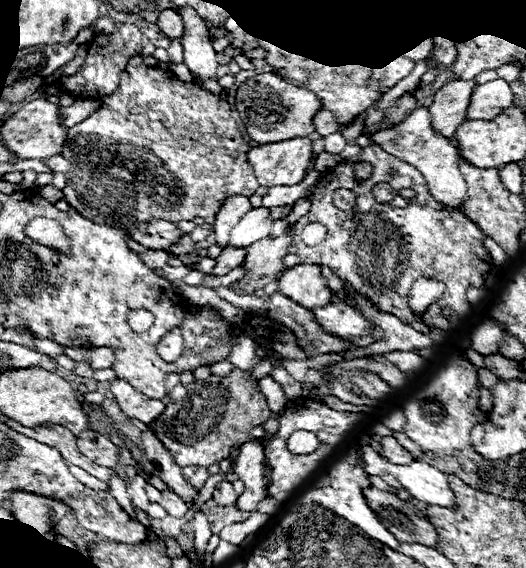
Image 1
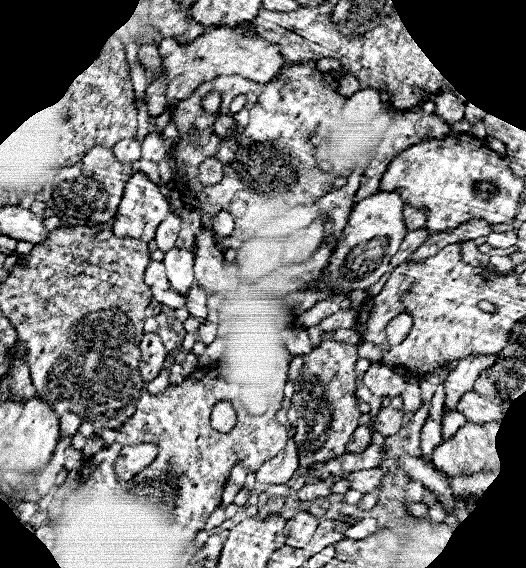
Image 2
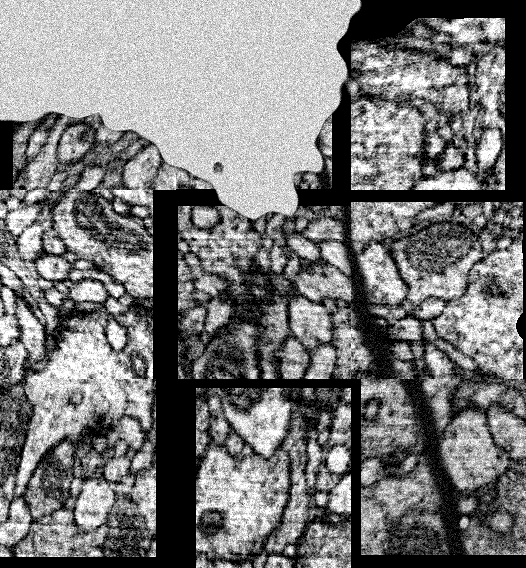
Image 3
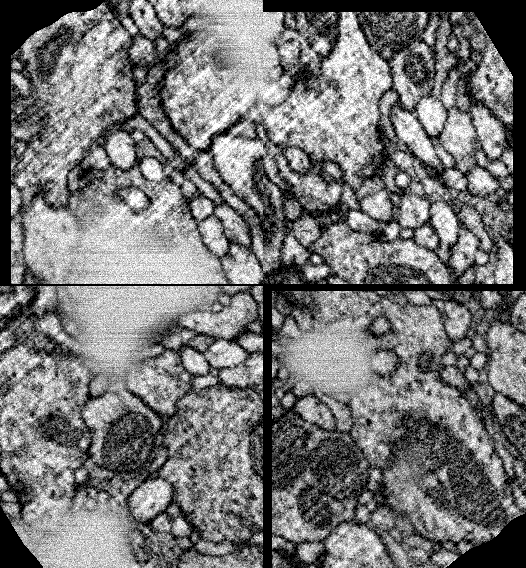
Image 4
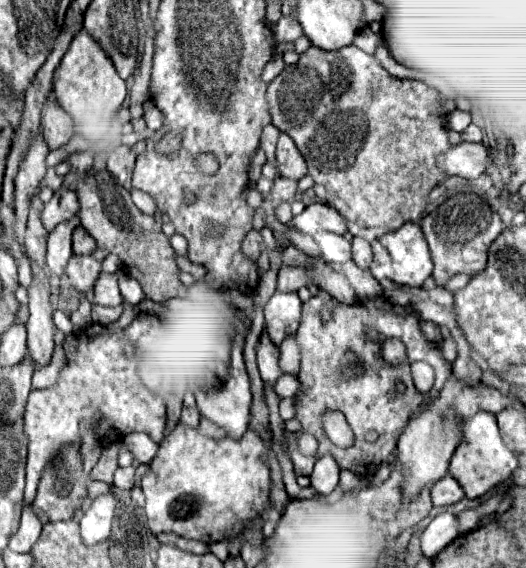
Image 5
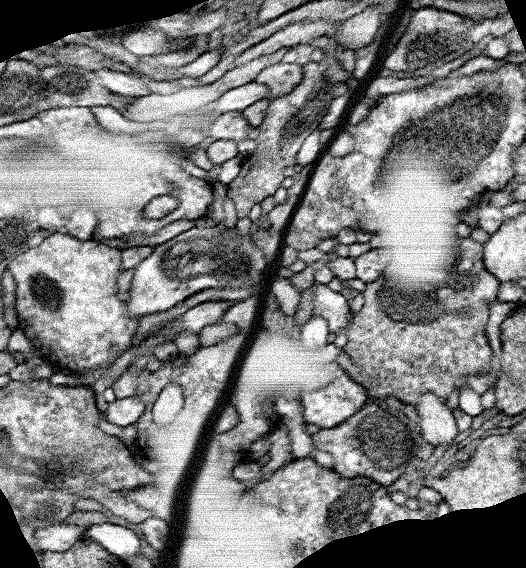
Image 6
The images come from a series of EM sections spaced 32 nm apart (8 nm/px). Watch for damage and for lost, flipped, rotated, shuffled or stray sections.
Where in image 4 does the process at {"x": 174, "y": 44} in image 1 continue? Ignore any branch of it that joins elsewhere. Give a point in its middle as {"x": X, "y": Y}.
{"x": 162, "y": 523}

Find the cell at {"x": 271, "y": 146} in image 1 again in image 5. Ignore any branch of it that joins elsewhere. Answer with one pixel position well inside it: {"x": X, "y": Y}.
{"x": 403, "y": 256}

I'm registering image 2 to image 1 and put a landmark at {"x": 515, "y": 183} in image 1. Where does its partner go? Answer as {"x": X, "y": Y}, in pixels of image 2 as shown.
{"x": 286, "y": 2}

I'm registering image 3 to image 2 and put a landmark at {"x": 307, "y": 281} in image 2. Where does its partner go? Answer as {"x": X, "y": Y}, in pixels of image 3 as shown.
{"x": 254, "y": 334}

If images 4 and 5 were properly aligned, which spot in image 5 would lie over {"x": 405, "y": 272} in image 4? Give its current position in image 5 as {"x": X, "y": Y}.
{"x": 118, "y": 223}

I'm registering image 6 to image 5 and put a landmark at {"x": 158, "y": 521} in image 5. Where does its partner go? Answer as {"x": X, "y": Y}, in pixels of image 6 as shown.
{"x": 21, "y": 267}

